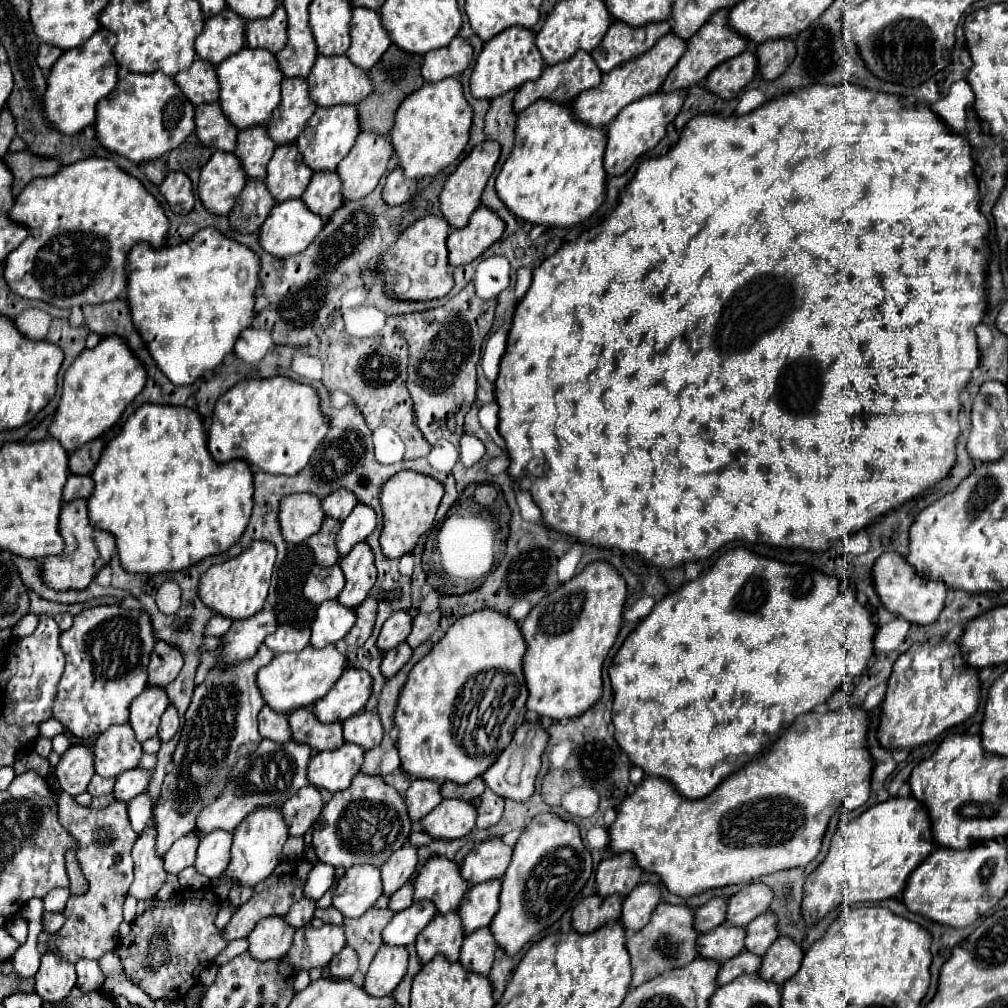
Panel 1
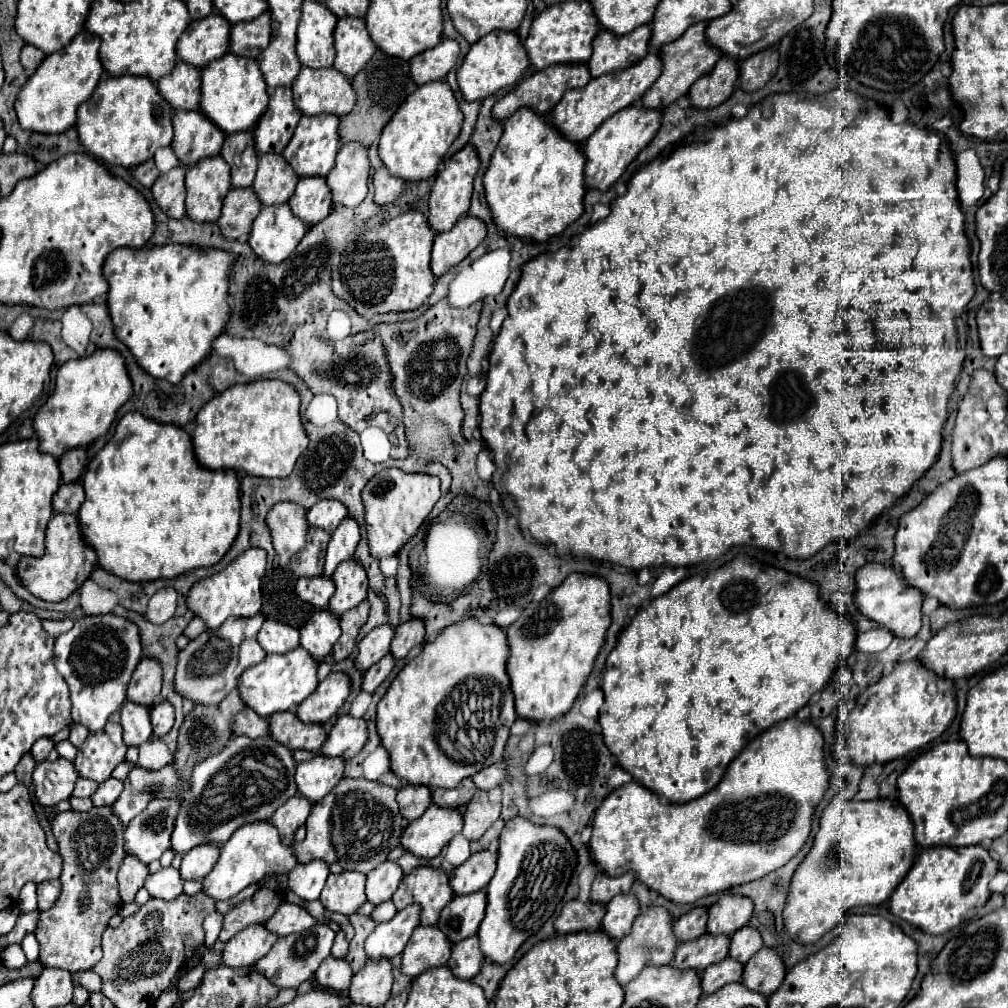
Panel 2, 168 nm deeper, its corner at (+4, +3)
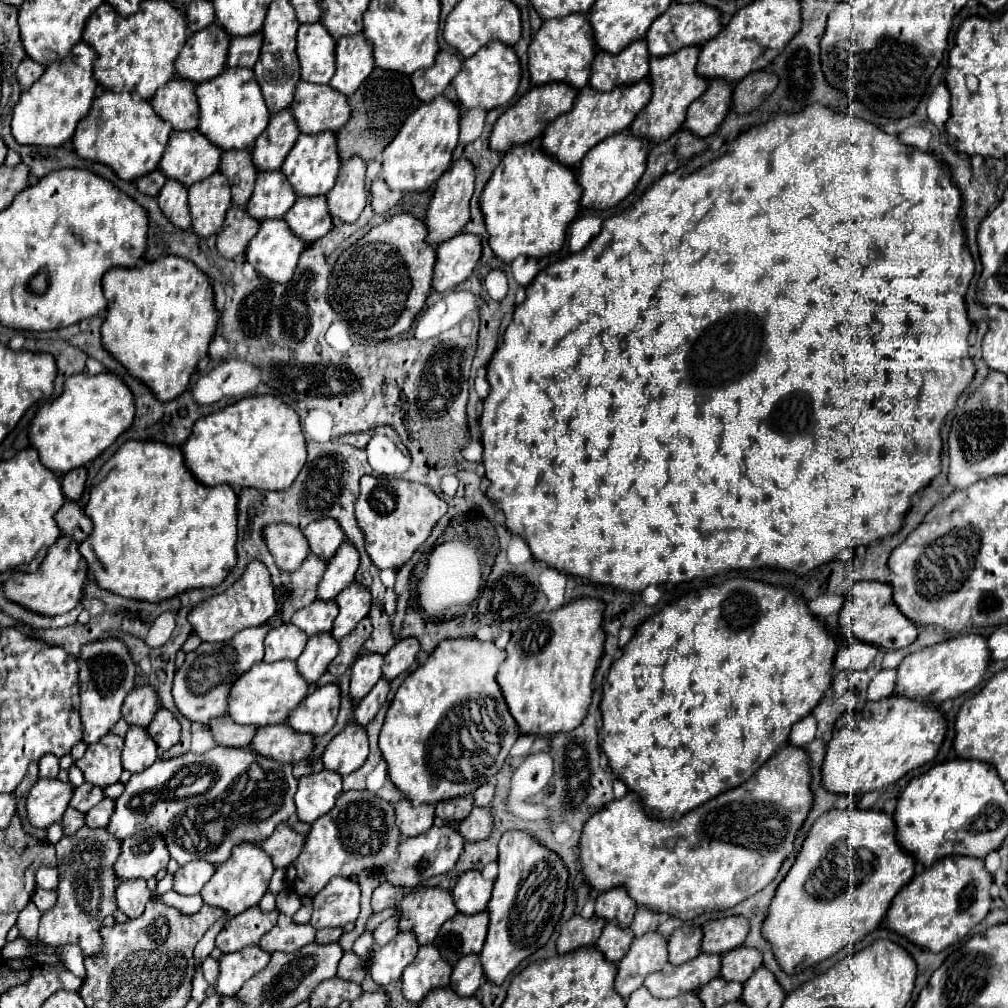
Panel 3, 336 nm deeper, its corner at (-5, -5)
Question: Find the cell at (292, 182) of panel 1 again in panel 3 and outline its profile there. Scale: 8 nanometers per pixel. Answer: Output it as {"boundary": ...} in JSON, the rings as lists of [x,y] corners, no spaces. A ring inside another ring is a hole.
{"boundary":[[[281,170],[259,172],[247,212],[261,222],[267,218],[285,218],[295,200],[297,194]]]}

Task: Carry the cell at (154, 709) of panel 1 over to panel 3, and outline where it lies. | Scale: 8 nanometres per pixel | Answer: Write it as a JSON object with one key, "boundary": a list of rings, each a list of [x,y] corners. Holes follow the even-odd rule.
{"boundary":[[[129,726],[123,748],[123,768],[129,772],[143,772],[157,760],[157,744],[151,740],[147,728]]]}

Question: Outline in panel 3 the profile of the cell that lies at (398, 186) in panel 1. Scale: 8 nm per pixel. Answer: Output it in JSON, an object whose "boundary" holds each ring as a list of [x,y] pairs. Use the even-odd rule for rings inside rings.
{"boundary":[[[375,180],[371,184],[371,194],[373,194],[373,210],[377,214],[387,214],[391,208],[395,208],[395,204],[401,200],[401,192],[391,190],[383,180]]]}

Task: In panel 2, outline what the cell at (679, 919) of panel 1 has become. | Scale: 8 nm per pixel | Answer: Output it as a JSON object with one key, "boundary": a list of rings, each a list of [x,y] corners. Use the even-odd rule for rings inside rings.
{"boundary":[[[652,906],[646,912],[642,912],[634,924],[632,924],[632,932],[620,940],[618,944],[618,966],[616,966],[616,980],[620,986],[624,986],[626,982],[630,982],[646,964],[648,966],[664,966],[670,964],[674,958],[674,950],[678,946],[678,940],[672,932],[672,918],[666,912],[666,908],[660,906]]]}

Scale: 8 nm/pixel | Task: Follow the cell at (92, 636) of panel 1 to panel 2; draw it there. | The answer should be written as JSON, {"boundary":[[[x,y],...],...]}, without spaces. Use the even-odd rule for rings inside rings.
{"boundary":[[[114,614],[78,618],[72,630],[68,630],[66,634],[60,634],[54,644],[54,664],[62,674],[62,678],[66,680],[66,684],[70,686],[72,720],[84,724],[90,732],[100,730],[108,722],[110,714],[114,714],[126,700],[126,684],[140,662],[140,654],[142,654],[142,646],[140,646],[138,626]]]}

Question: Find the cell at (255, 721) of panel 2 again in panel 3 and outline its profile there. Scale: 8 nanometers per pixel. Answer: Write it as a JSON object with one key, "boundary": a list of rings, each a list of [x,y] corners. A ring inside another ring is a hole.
{"boundary":[[[227,714],[219,716],[217,720],[211,720],[209,728],[211,728],[217,744],[221,744],[221,746],[237,746],[237,748],[249,748],[251,740],[253,740],[253,736],[257,732],[257,726],[237,724]]]}

